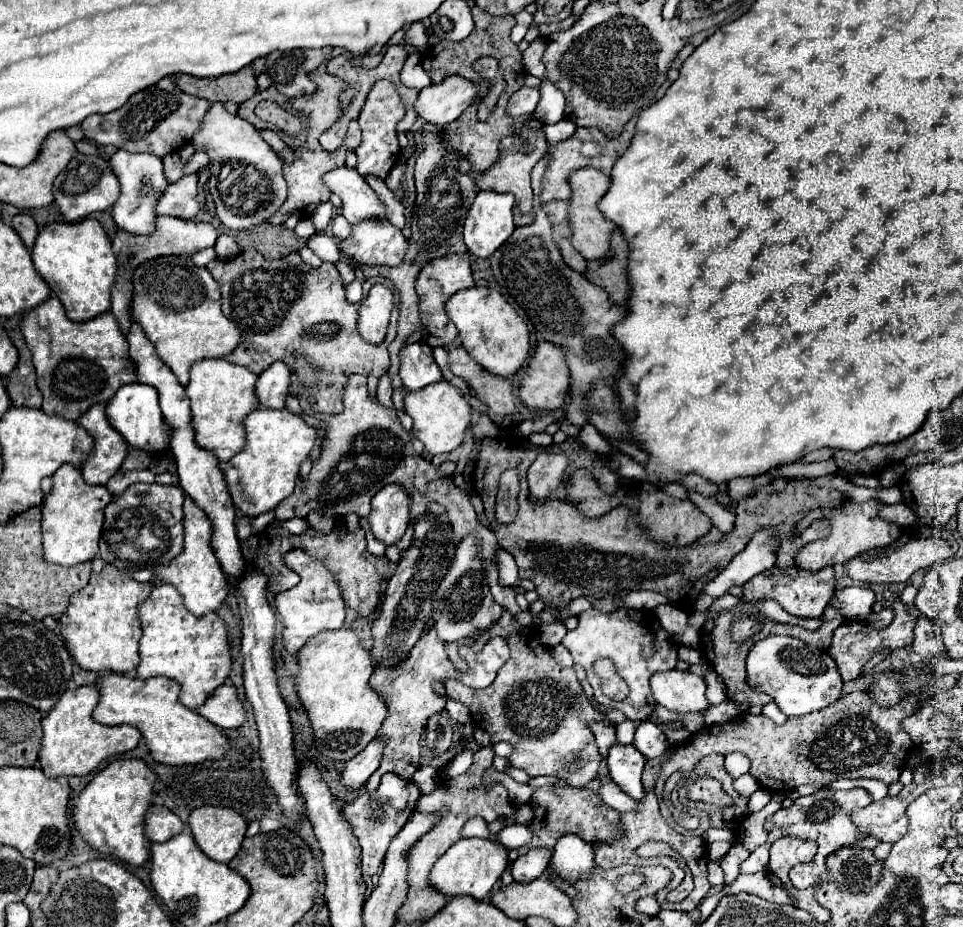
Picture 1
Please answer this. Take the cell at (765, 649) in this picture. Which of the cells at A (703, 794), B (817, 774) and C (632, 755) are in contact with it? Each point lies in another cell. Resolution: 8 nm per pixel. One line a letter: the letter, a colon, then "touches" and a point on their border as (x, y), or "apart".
A: apart
B: touches (816, 710)
C: apart

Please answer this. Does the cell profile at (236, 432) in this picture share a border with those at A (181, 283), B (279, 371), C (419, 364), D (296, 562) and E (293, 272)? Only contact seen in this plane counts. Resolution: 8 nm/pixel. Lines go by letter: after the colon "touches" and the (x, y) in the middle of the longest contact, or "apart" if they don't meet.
A: touches (197, 361)
B: touches (254, 392)
C: apart
D: apart
E: touches (240, 365)

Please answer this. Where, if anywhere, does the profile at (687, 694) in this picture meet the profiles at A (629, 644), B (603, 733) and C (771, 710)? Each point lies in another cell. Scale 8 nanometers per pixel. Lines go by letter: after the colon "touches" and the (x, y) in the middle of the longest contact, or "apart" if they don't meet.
A: touches (649, 683)
B: apart
C: apart

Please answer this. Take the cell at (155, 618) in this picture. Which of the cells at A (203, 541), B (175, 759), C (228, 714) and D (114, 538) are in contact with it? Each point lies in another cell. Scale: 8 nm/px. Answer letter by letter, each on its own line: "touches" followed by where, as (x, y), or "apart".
A: touches (183, 601)
B: touches (179, 689)
C: touches (209, 695)
D: apart

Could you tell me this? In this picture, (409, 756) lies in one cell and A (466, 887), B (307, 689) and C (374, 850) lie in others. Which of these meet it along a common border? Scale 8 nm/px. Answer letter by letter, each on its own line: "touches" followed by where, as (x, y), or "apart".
A: apart
B: touches (381, 698)
C: touches (382, 776)

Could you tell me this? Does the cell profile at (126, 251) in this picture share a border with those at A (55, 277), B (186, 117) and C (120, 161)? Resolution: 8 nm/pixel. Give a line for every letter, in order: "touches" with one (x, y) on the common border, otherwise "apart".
A: touches (116, 272)
B: apart
C: touches (140, 234)

